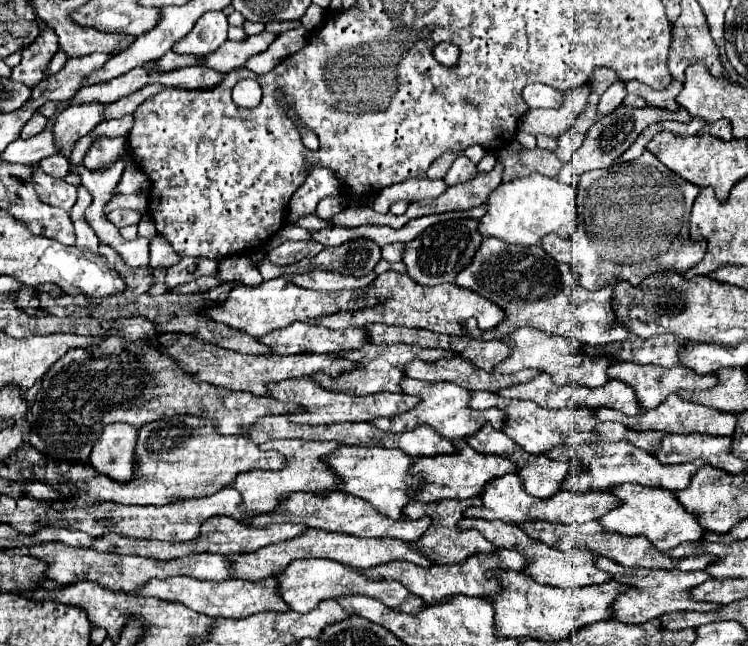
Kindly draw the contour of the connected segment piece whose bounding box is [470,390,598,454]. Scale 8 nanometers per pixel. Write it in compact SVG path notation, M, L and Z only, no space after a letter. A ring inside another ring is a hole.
M472 390L470 406L474 406L474 410L484 410L484 408L492 408L492 406L504 410L504 414L506 414L506 426L504 426L506 436L510 436L528 454L542 454L546 448L580 444L580 442L590 442L594 438L598 438L598 432L596 432L598 422L594 418L592 410L588 410L588 408L546 410L546 408L534 404L534 402L508 400L508 398L500 398L494 392L478 392L478 390Z

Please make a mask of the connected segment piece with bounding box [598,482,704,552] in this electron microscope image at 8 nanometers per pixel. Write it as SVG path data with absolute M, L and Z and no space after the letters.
M622 484L622 486L612 486L610 494L614 494L620 504L618 508L610 510L598 522L602 524L604 530L616 532L622 536L644 536L652 542L654 548L660 552L666 552L670 548L676 548L682 542L698 542L702 540L702 526L698 524L696 514L686 512L674 498L670 490L664 488L646 488L638 484Z

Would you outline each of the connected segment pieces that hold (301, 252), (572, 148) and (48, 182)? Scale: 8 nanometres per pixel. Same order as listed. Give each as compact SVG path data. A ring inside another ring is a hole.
M284 242L278 248L270 250L268 258L274 264L286 266L286 264L294 264L302 258L312 258L320 250L324 250L324 246L318 244L318 242Z
M570 128L568 132L564 132L564 134L558 138L558 150L556 150L558 158L560 158L562 162L568 162L568 158L576 152L576 148L582 144L582 140L584 140L584 134L578 132L576 128Z
M34 168L34 190L38 198L42 198L42 202L58 206L66 212L70 212L70 208L76 204L76 186L70 186L64 180L50 178L42 168Z

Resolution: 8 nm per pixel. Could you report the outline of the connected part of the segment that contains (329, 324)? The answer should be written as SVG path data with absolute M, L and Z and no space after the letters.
M338 312L333 315L324 316L314 320L314 324L319 324L330 329L340 330L347 328L347 316L351 313L347 312Z

